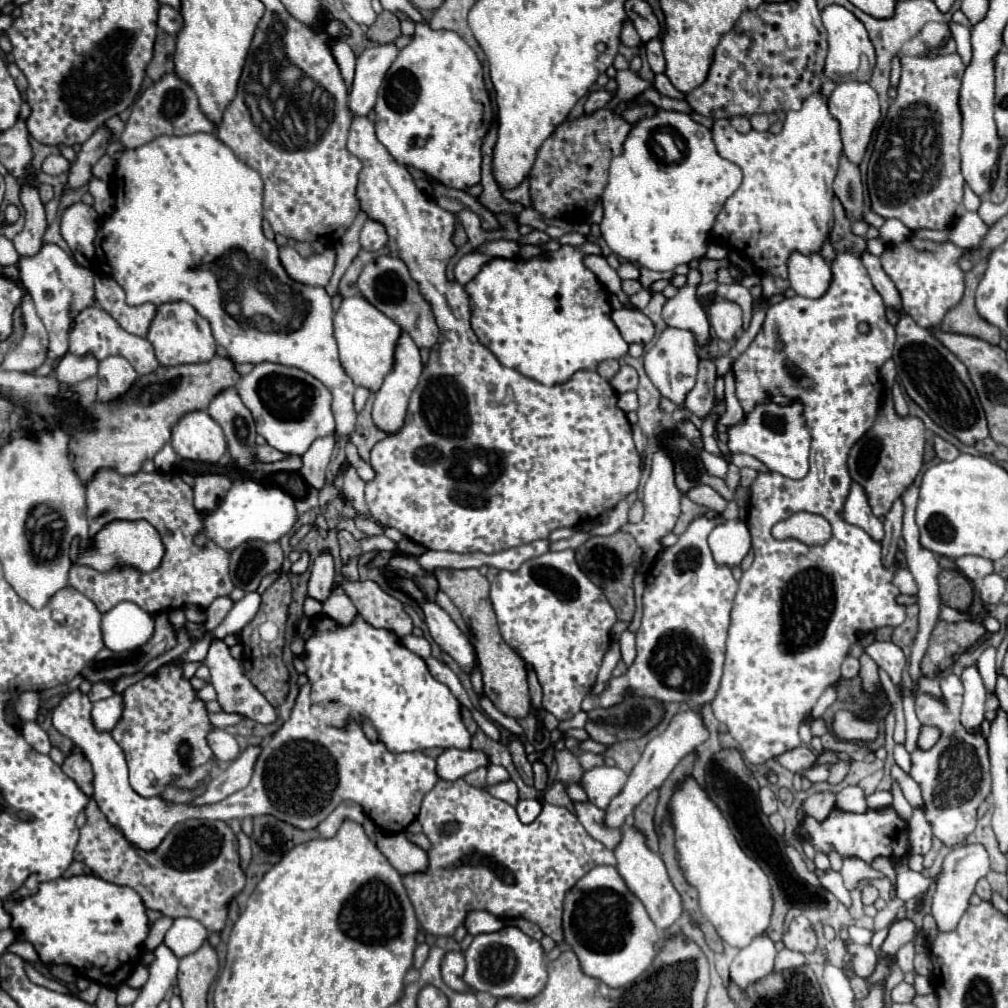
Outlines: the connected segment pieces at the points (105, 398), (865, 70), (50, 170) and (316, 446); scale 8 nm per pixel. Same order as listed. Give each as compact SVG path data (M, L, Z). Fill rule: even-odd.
M106 357L100 361L98 367L98 403L108 403L124 395L134 381L138 379L138 373L124 357Z
M828 5L822 11L822 23L828 31L828 57L826 57L826 67L824 67L824 75L828 79L832 79L836 85L844 83L844 81L862 81L868 83L876 65L876 55L874 55L874 47L870 43L870 37L864 29L864 25L846 9L842 9L840 5Z
M48 155L42 163L42 171L48 175L60 175L70 169L70 163L62 155Z
M326 435L316 439L310 449L302 455L302 477L310 483L316 491L322 491L326 485L326 467L330 463L334 449L334 435Z

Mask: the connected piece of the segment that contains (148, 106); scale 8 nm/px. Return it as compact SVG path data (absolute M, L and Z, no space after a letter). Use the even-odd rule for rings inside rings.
M166 73L158 83L150 85L132 105L130 119L126 123L124 133L120 135L120 141L124 147L134 149L140 145L150 143L152 139L160 135L190 135L190 133L214 133L214 123L200 111L198 97L194 89L182 81L176 73Z

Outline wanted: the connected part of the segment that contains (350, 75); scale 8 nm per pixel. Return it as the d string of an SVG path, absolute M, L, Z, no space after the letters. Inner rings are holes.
M336 37L336 39L330 39L330 51L340 67L340 73L342 73L342 79L346 81L348 89L352 89L352 81L354 81L354 67L356 67L356 55L352 53L350 45L342 39L342 37Z

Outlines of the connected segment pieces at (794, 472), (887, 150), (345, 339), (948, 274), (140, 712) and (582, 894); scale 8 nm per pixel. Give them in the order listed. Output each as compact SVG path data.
M798 399L778 405L774 401L758 403L744 419L732 427L728 427L727 446L730 453L746 453L760 459L770 471L776 471L790 479L802 479L808 473L808 453L810 453L810 429L806 425L806 417L802 415L804 403Z
M958 53L938 57L902 57L902 77L898 83L898 97L892 101L884 123L878 129L874 151L868 165L868 193L872 199L872 211L884 219L896 217L908 229L946 229L962 203L964 209L976 211L980 199L972 189L964 187L960 173L960 137L962 137L962 111L960 111L960 85L966 65Z
M362 295L342 299L340 309L334 313L334 337L340 351L340 361L356 387L366 387L376 393L390 369L394 369L394 349L402 329L388 319L382 311L374 309Z
M910 237L898 245L888 245L884 255L880 257L884 271L890 275L902 295L904 311L912 315L912 319L920 327L930 329L940 325L946 311L958 305L958 301L962 299L964 275L960 275L958 267L958 257L962 253L964 249L958 249L952 243L934 243Z
M184 661L164 663L162 667L158 667L156 673L146 675L142 681L130 685L122 693L122 715L116 727L112 729L112 737L126 755L130 769L130 785L142 797L156 797L168 785L192 791L202 785L206 775L210 773L214 765L214 753L206 737L210 731L214 731L214 725L210 723L206 703L200 701L196 693L198 691L192 687L190 679L184 677Z
M594 867L588 871L568 893L564 901L564 939L570 949L578 955L582 971L590 977L598 977L610 987L622 987L632 983L640 973L644 973L650 961L656 957L662 933L650 921L644 905L626 889L616 867Z

